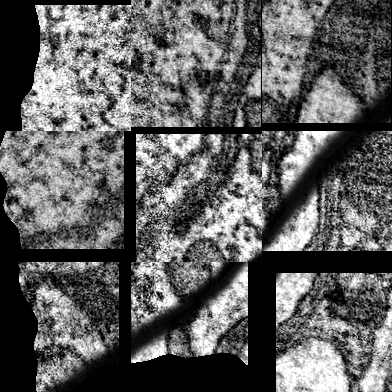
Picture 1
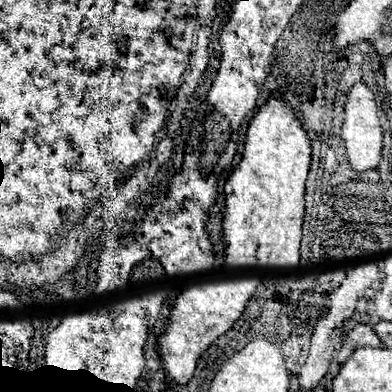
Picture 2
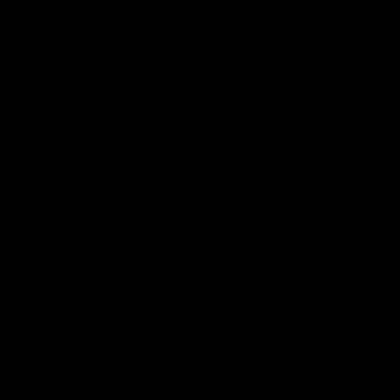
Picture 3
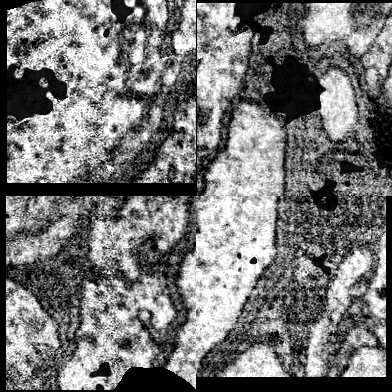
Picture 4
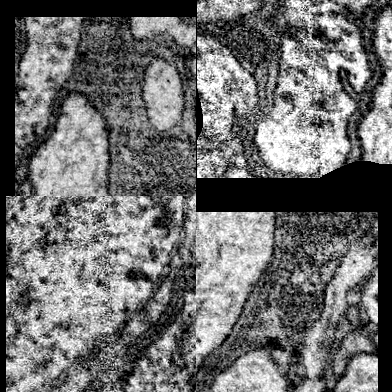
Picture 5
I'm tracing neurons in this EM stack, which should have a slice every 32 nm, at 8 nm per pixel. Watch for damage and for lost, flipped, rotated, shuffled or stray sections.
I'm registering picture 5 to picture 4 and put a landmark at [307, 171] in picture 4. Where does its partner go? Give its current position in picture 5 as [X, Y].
[135, 159]

